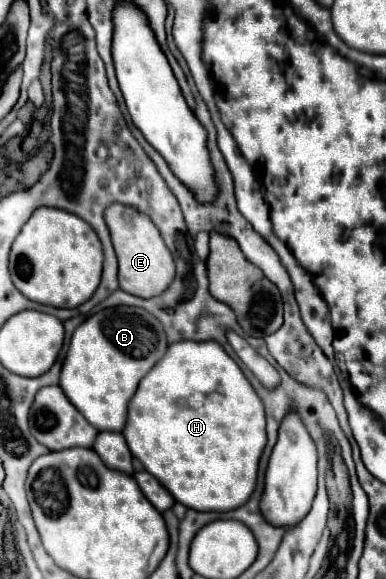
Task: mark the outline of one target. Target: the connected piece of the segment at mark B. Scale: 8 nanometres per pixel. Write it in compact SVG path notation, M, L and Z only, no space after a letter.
M131 306L101 310L75 330L63 362L59 386L97 430L121 432L127 422L127 404L131 396L141 378L165 356L167 346L161 322L147 310Z

